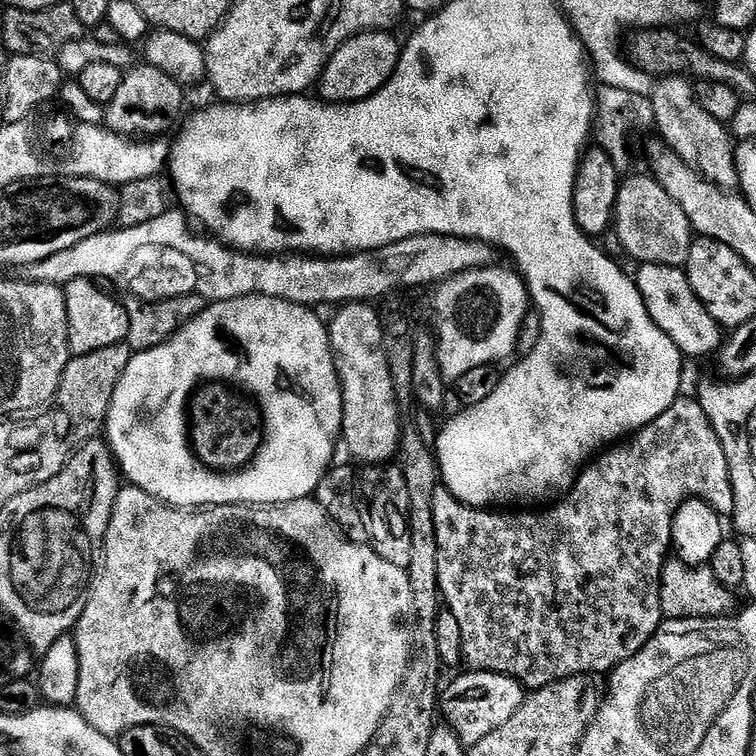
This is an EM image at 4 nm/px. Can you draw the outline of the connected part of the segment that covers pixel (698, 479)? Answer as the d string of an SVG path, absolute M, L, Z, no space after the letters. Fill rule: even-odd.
M678 398L657 418L653 424L640 429L627 442L613 447L609 456L600 454L581 471L574 482L574 487L560 503L560 508L553 512L548 510L528 510L532 512L508 512L512 510L485 510L472 508L463 504L450 489L439 486L433 492L434 530L437 532L437 582L440 584L440 595L447 611L454 614L461 626L461 642L463 644L463 659L472 664L473 669L481 672L497 672L503 676L513 676L525 686L533 689L553 685L557 681L572 677L587 677L590 672L611 673L622 662L634 658L646 642L660 629L665 619L663 612L661 580L665 565L670 560L674 543L672 528L675 526L676 514L684 501L689 498L704 500L724 518L731 517L736 511L734 490L732 489L732 474L726 450L710 418L706 414L703 403L699 399L684 400Z

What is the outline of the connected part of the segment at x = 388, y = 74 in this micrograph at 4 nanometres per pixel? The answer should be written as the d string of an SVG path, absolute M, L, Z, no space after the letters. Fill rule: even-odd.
M369 30L351 36L329 59L324 73L320 75L319 95L329 104L352 104L355 100L373 96L394 75L396 67L400 65L402 44L392 35L393 33L388 30Z

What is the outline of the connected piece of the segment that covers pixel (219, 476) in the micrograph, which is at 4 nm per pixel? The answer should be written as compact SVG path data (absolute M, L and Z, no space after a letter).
M273 296L217 300L209 303L204 312L164 344L135 353L116 387L106 421L106 443L116 457L123 479L175 508L207 508L214 504L285 504L311 497L333 463L332 455L336 448L338 452L338 441L344 427L344 395L340 389L340 375L336 373L336 360L332 356L329 325L312 312L315 311L307 304L295 304Z

